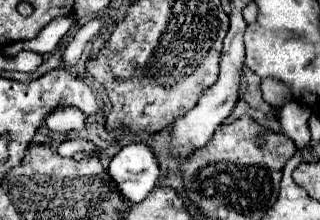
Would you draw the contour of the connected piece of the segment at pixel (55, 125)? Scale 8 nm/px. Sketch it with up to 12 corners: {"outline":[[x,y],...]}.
{"outline":[[64,108],[46,118],[52,134],[74,136],[86,128],[80,110]]}

